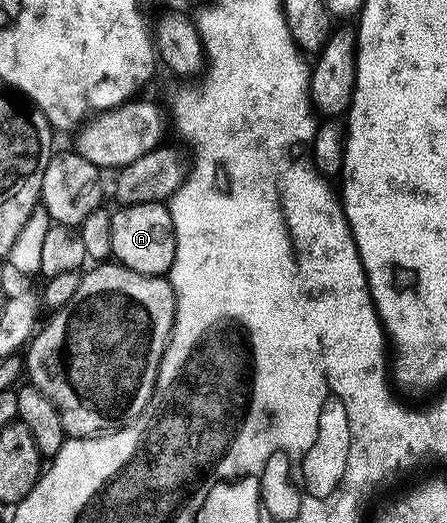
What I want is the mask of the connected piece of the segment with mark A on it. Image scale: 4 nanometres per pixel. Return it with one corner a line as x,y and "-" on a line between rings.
140,202
121,205
117,214
111,215
112,253
119,265
143,274
167,275
176,255
176,229
167,205
159,202

